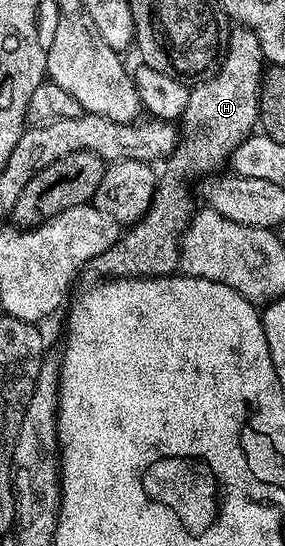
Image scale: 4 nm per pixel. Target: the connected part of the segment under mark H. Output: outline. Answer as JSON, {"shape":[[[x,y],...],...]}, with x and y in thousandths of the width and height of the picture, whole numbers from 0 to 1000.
{"shape":[[[821,48],[821,53],[804,53],[800,64],[786,73],[786,101],[768,115],[765,125],[751,132],[747,139],[726,143],[726,147],[691,148],[667,161],[667,178],[660,179],[656,200],[646,201],[635,225],[653,225],[653,236],[642,233],[632,242],[632,255],[625,258],[621,267],[611,269],[611,280],[589,289],[589,302],[596,300],[596,315],[611,322],[582,322],[565,324],[561,335],[544,342],[540,348],[540,366],[526,374],[526,381],[516,385],[509,396],[498,397],[495,403],[484,405],[481,410],[460,410],[453,416],[439,419],[442,425],[432,429],[404,430],[400,440],[389,447],[375,447],[372,456],[344,467],[333,476],[319,476],[309,491],[312,496],[333,498],[333,507],[344,509],[411,509],[418,505],[607,505],[614,500],[628,496],[632,485],[625,480],[625,473],[632,469],[632,436],[653,427],[656,418],[667,416],[667,405],[681,399],[681,390],[688,386],[688,375],[681,375],[681,366],[667,361],[667,352],[653,346],[653,328],[663,322],[709,322],[705,326],[733,324],[740,319],[761,317],[768,313],[765,308],[775,300],[789,302],[796,295],[804,295],[811,282],[828,275],[828,267],[842,267],[853,256],[863,255],[867,249],[881,247],[895,240],[898,229],[909,225],[912,214],[905,209],[905,176],[919,170],[919,148],[926,145],[926,123],[919,125],[919,117],[926,119],[926,104],[919,101],[919,92],[912,88],[912,70],[898,70],[898,62],[884,55],[870,55],[867,51],[846,48]]]}

